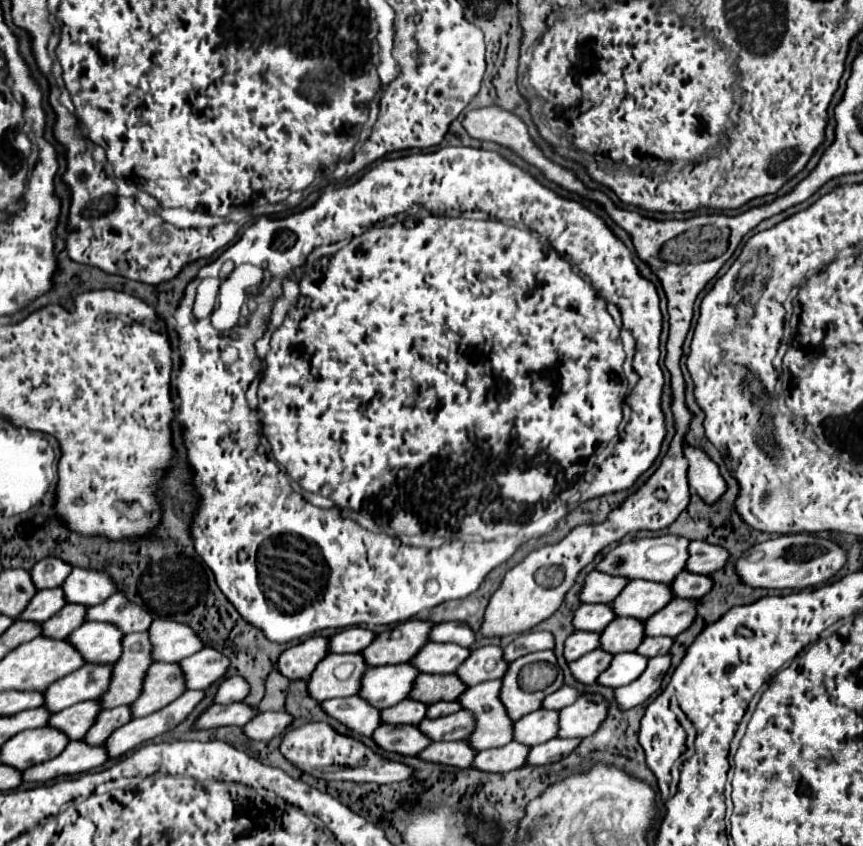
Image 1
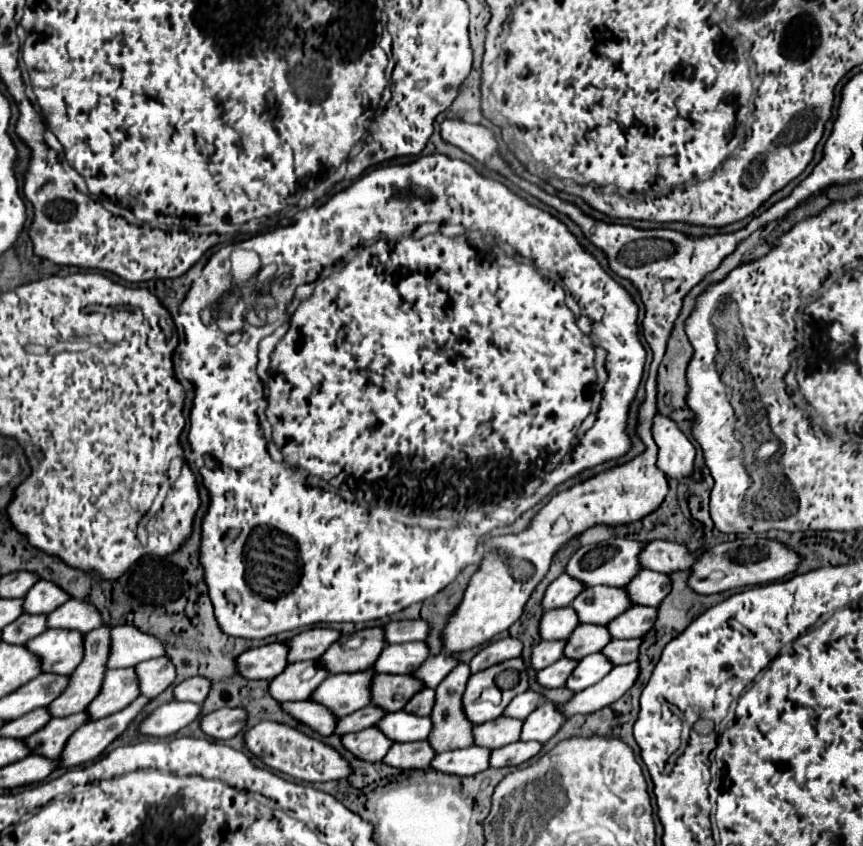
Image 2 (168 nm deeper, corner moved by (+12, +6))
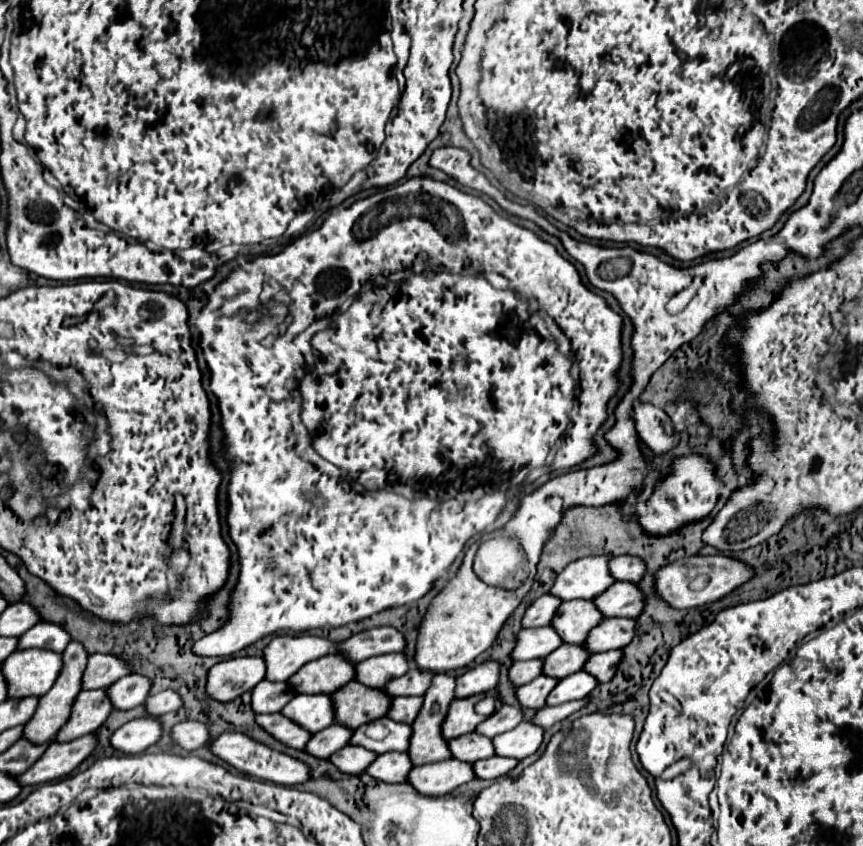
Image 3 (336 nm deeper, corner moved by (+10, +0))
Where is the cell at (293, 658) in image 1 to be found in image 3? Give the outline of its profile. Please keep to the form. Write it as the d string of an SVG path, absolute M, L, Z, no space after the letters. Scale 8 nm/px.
M228 658L214 664L206 678L206 694L218 702L230 702L244 692L250 692L260 680L264 680L262 658Z

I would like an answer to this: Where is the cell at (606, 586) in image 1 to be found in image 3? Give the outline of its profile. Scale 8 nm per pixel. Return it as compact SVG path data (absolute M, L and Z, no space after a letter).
M550 594L540 596L538 600L534 600L528 606L528 610L526 610L524 618L522 618L522 628L548 626L552 616L554 616L554 612L558 610L558 604L560 604L560 600L554 600L554 596L550 596Z

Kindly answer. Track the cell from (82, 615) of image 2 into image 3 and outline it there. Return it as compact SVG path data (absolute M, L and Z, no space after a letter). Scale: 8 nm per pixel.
M38 622L18 638L16 650L44 648L44 650L52 650L52 652L62 652L62 648L66 648L68 642L70 642L68 632L62 632L62 628L58 628L54 624Z

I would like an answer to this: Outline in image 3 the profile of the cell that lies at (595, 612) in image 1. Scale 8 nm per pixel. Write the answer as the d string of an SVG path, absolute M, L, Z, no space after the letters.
M526 628L516 634L516 646L512 650L512 660L542 660L562 644L554 628Z

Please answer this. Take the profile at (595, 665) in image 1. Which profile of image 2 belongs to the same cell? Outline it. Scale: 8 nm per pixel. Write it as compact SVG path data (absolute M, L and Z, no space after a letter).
M560 658L558 662L554 662L552 666L544 668L538 672L538 682L546 688L560 688L566 684L566 680L570 678L572 670L576 668L576 660L572 658Z

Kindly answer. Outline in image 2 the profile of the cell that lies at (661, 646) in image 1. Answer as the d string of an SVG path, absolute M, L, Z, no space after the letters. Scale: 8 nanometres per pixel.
M634 638L634 640L612 640L612 644L602 650L602 654L614 662L614 664L628 664L632 660L638 660L640 656L640 640Z

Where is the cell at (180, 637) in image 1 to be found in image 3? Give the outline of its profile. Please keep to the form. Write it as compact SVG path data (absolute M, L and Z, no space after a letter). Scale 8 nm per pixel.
M94 654L88 658L88 666L82 674L82 690L108 688L126 674L130 674L130 668L126 668L122 660L114 660L110 654Z

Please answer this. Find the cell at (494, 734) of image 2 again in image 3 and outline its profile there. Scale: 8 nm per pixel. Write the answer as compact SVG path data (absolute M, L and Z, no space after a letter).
M476 732L448 740L448 750L450 750L452 758L462 760L462 762L470 762L470 764L476 760L482 760L482 758L494 756L492 740L486 736L478 736Z

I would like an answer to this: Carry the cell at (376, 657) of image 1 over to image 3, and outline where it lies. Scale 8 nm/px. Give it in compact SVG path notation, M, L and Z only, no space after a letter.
M328 654L320 660L304 664L296 674L288 678L288 684L290 688L294 688L294 694L334 694L352 678L352 664L346 664L342 656Z

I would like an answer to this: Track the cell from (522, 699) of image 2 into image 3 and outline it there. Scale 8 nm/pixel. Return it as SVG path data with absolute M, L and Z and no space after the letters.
M500 706L494 710L492 716L488 716L482 724L478 724L474 732L494 738L502 732L508 732L510 728L516 728L518 722L522 722L522 710L518 706Z

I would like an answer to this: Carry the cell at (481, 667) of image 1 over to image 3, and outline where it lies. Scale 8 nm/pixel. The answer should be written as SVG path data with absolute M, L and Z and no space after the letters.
M410 666L410 672L406 672L406 674L400 676L400 678L390 680L382 690L384 690L390 698L396 698L396 696L422 696L422 692L426 692L426 688L430 686L432 676L434 676L434 674L418 672L418 668Z

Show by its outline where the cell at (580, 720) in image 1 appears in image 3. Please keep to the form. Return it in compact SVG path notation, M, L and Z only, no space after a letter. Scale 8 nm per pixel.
M520 722L510 732L498 734L492 740L494 752L496 756L502 756L502 758L522 760L538 750L538 746L542 744L542 736L544 736L544 728L538 728L530 722Z

